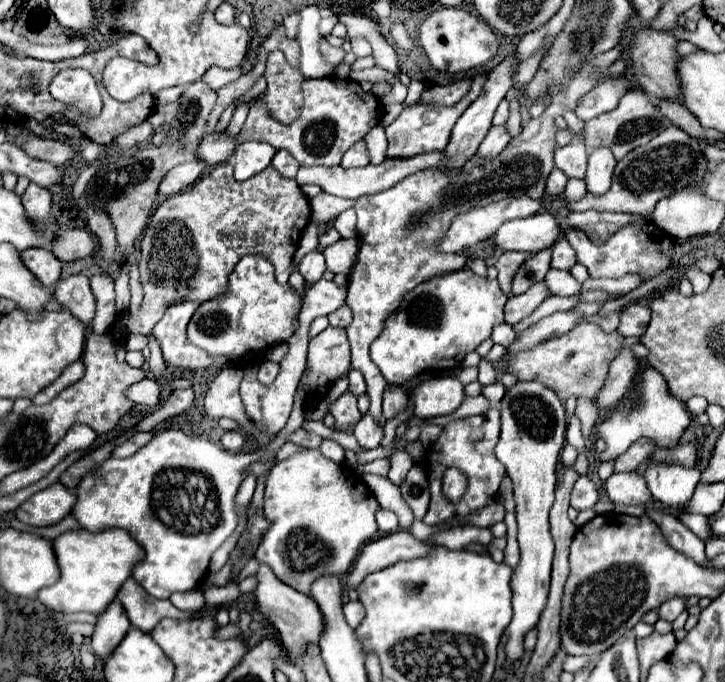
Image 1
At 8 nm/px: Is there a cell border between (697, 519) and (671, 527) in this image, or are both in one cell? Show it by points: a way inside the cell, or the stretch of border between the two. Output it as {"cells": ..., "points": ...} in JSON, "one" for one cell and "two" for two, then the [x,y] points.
{"cells":"two","points":[[678,517],[679,522],[682,522],[687,528],[697,533],[697,536],[702,537],[706,541]]}

